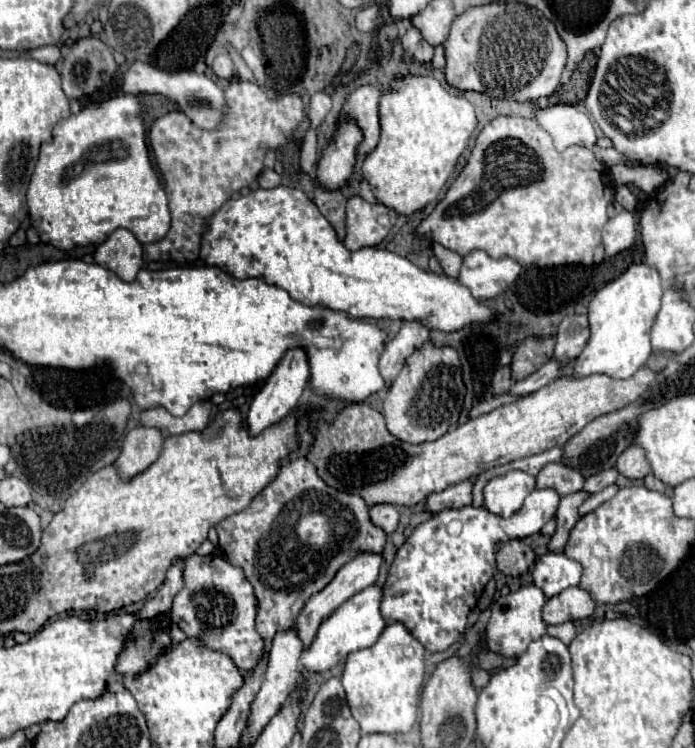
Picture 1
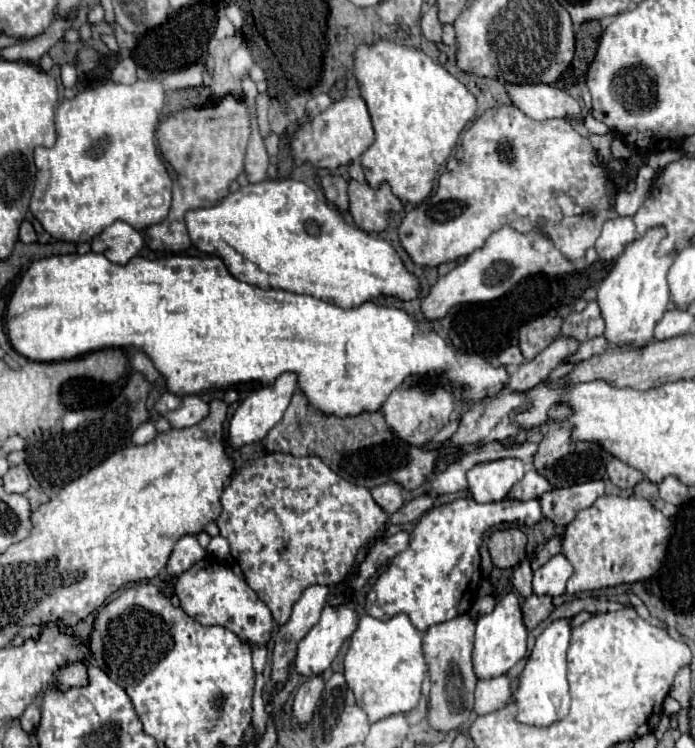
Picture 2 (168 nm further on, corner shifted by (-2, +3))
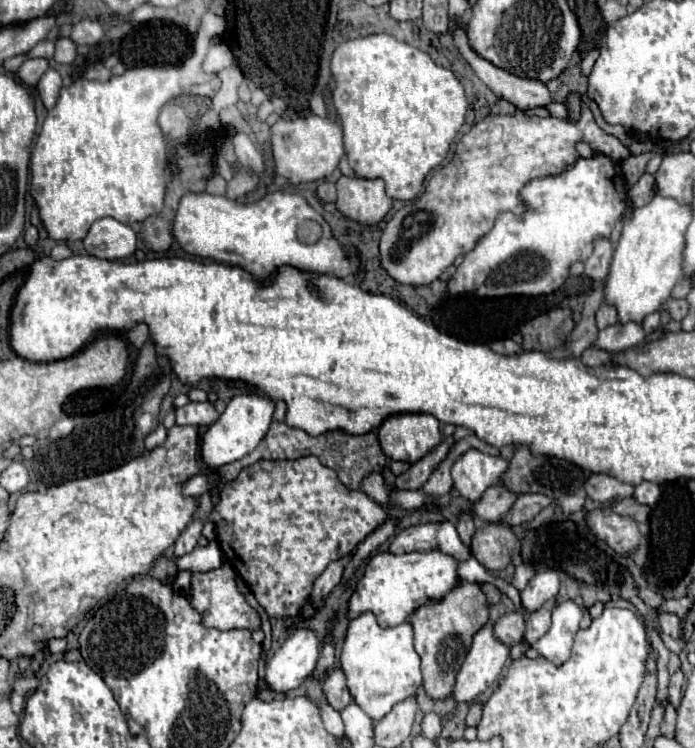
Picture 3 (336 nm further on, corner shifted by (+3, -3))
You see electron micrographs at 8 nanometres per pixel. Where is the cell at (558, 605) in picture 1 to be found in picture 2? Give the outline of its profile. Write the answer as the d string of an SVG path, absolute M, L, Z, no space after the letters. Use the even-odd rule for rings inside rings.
M529 596L525 598L521 610L523 610L523 624L527 630L537 628L541 622L547 620L547 616L553 612L553 602L549 596Z

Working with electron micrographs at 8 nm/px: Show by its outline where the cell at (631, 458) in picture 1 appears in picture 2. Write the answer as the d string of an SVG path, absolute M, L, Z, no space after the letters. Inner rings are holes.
M615 458L607 464L607 474L609 474L609 480L611 480L615 486L619 486L621 490L633 488L637 482L643 480L643 474L641 474L639 470L631 468L631 466L623 464L621 460L615 460Z

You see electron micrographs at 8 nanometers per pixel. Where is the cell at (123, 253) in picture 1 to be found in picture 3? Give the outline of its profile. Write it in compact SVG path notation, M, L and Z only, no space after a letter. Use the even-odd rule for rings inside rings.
M100 218L92 224L88 236L84 238L84 248L88 254L98 258L122 260L134 254L136 234L130 226L114 218Z

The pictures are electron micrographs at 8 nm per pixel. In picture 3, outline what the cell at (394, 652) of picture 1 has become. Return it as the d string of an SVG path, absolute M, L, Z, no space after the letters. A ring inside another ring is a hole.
M366 612L350 620L348 634L340 656L352 700L374 720L384 718L398 702L414 696L422 684L420 658L412 644L412 626L408 622L394 628L380 628L374 614Z

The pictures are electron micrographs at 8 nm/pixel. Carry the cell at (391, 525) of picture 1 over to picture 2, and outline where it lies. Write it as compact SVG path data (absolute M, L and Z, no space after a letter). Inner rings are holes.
M387 482L387 484L379 484L379 488L371 488L371 494L375 498L375 502L387 512L393 514L403 506L403 494L401 494L401 486L397 482Z

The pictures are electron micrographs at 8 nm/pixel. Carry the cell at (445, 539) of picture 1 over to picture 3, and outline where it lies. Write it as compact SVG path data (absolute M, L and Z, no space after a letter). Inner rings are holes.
M438 548L396 556L390 552L376 554L370 558L366 572L350 598L348 616L356 618L364 612L372 612L382 628L408 622L420 606L424 606L426 602L440 602L454 590L454 586L460 582L458 566L460 562L454 556L444 554Z

